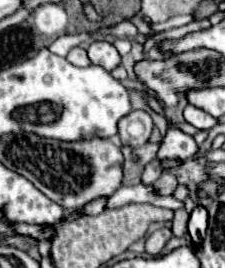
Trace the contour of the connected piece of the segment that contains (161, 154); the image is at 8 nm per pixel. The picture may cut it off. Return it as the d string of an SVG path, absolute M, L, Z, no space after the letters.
M168 122L168 132L162 138L160 150L156 154L156 160L166 160L166 158L174 158L174 160L186 160L192 154L196 154L198 146L194 142L192 136L184 134L182 130L178 130L172 122Z

